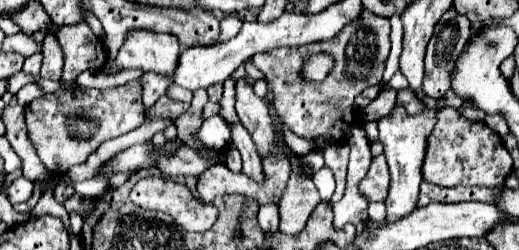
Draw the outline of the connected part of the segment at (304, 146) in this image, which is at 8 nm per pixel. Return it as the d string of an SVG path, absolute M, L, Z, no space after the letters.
M277 115L279 123L281 123L281 130L285 135L285 141L291 147L291 150L297 155L306 155L313 149L311 141L298 137L286 125L282 119Z

